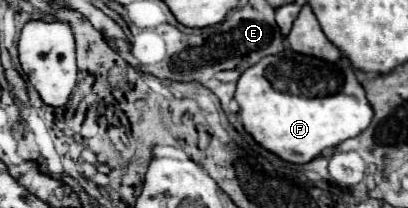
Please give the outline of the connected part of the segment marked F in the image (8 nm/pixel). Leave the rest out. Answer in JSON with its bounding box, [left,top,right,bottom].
[235,49,373,163]

